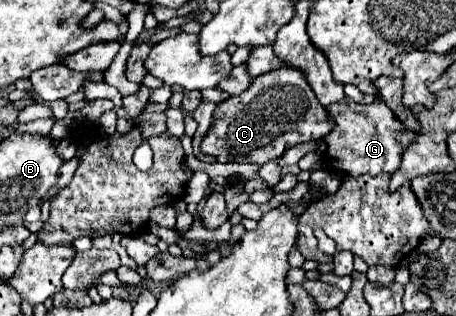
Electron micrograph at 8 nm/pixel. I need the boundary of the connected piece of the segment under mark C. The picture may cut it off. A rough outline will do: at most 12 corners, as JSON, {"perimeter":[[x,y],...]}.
{"perimeter":[[258,75],[216,107],[202,151],[264,165],[334,127],[306,77]]}

